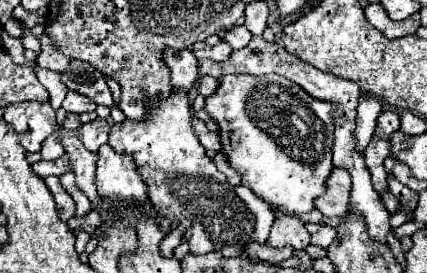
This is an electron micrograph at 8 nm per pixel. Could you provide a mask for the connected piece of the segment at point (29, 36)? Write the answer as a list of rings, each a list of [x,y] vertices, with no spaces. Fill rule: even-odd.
[[[21,23],[23,25],[23,37],[21,38],[22,44],[25,49],[30,49],[35,51],[37,55],[39,55],[39,51],[41,51],[41,45],[37,38],[30,32],[30,30],[25,26],[24,23]]]

